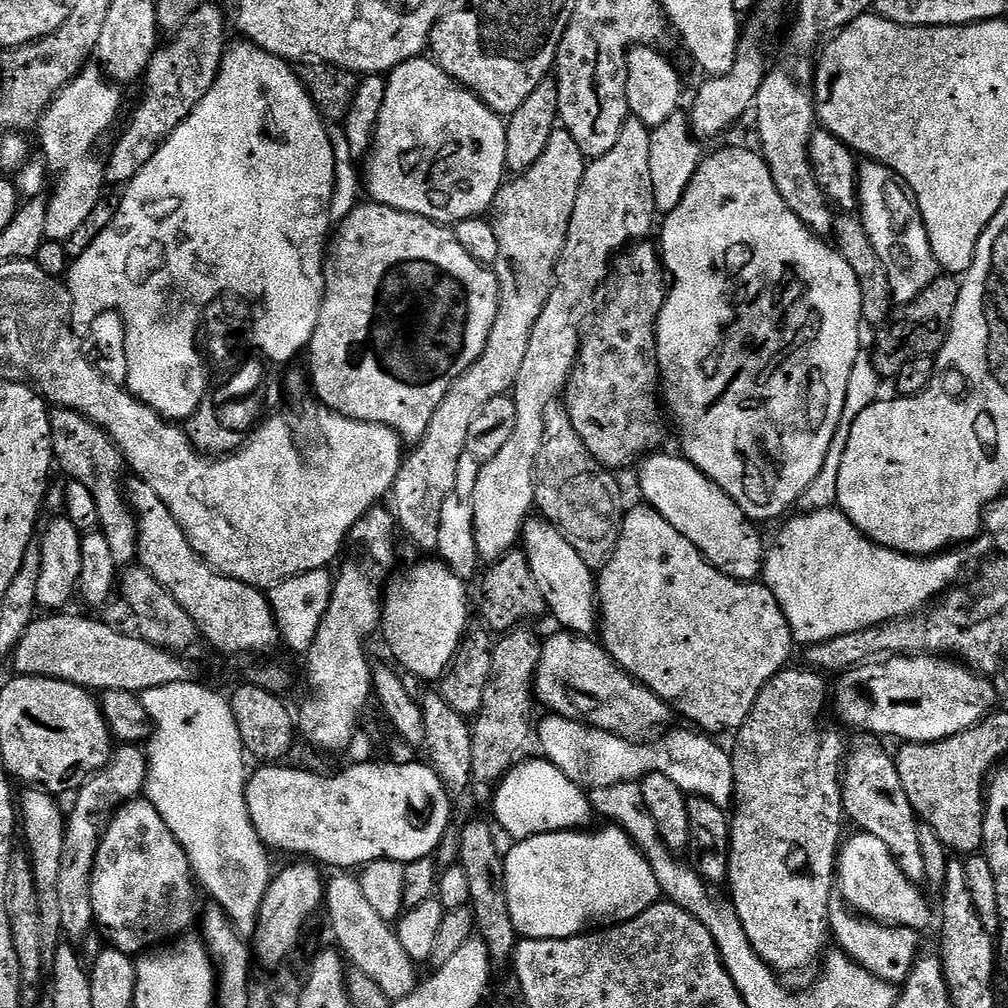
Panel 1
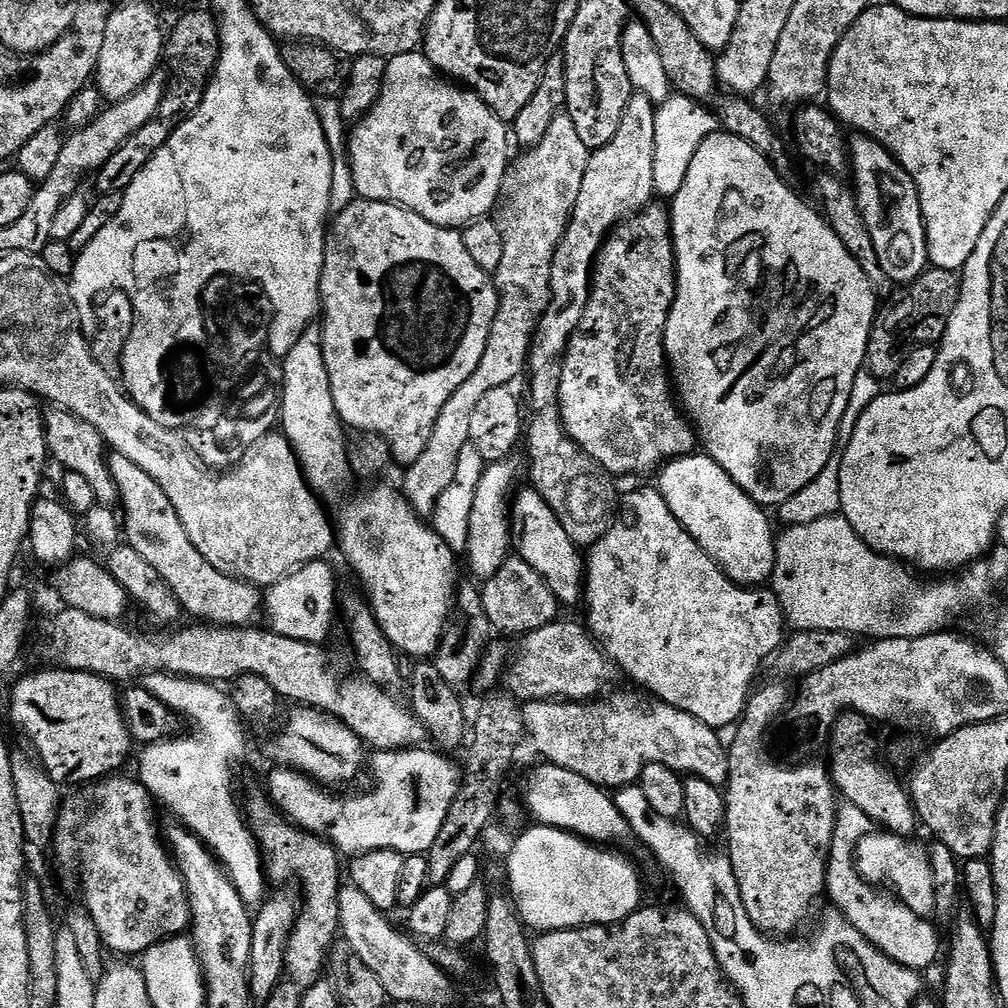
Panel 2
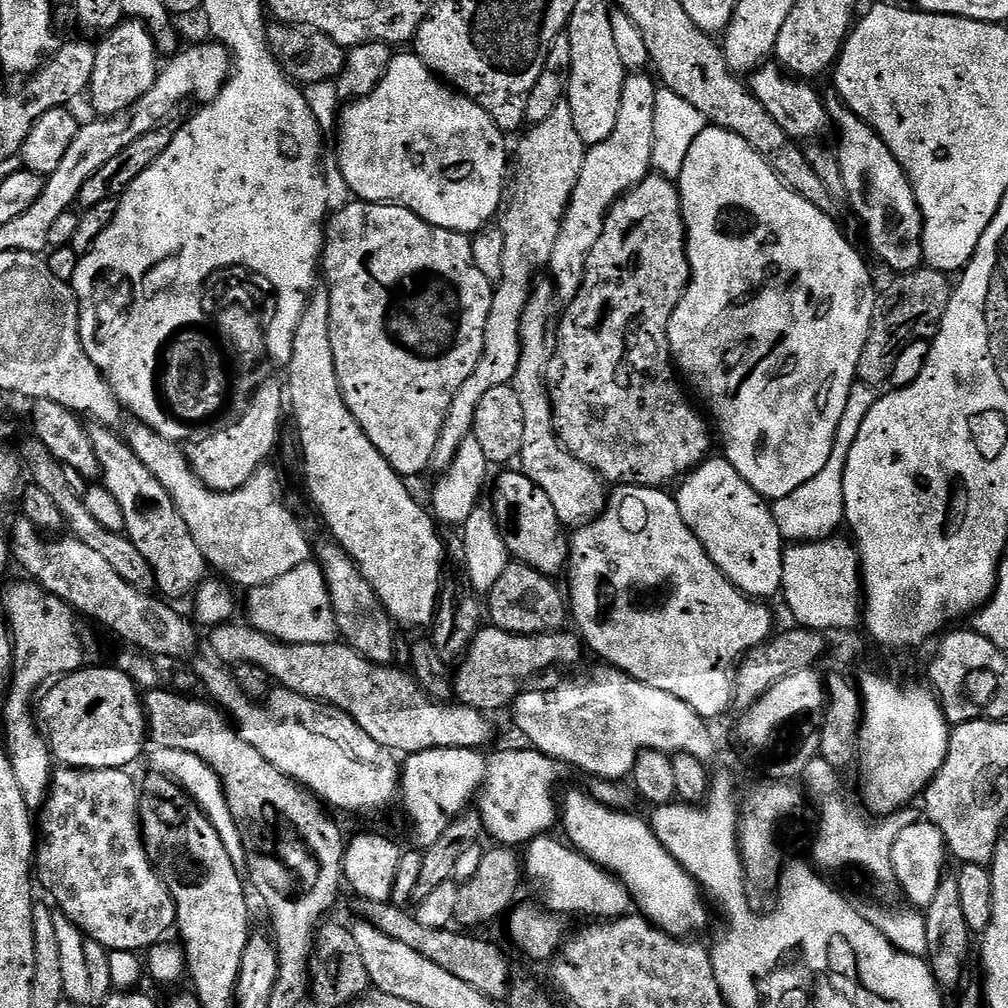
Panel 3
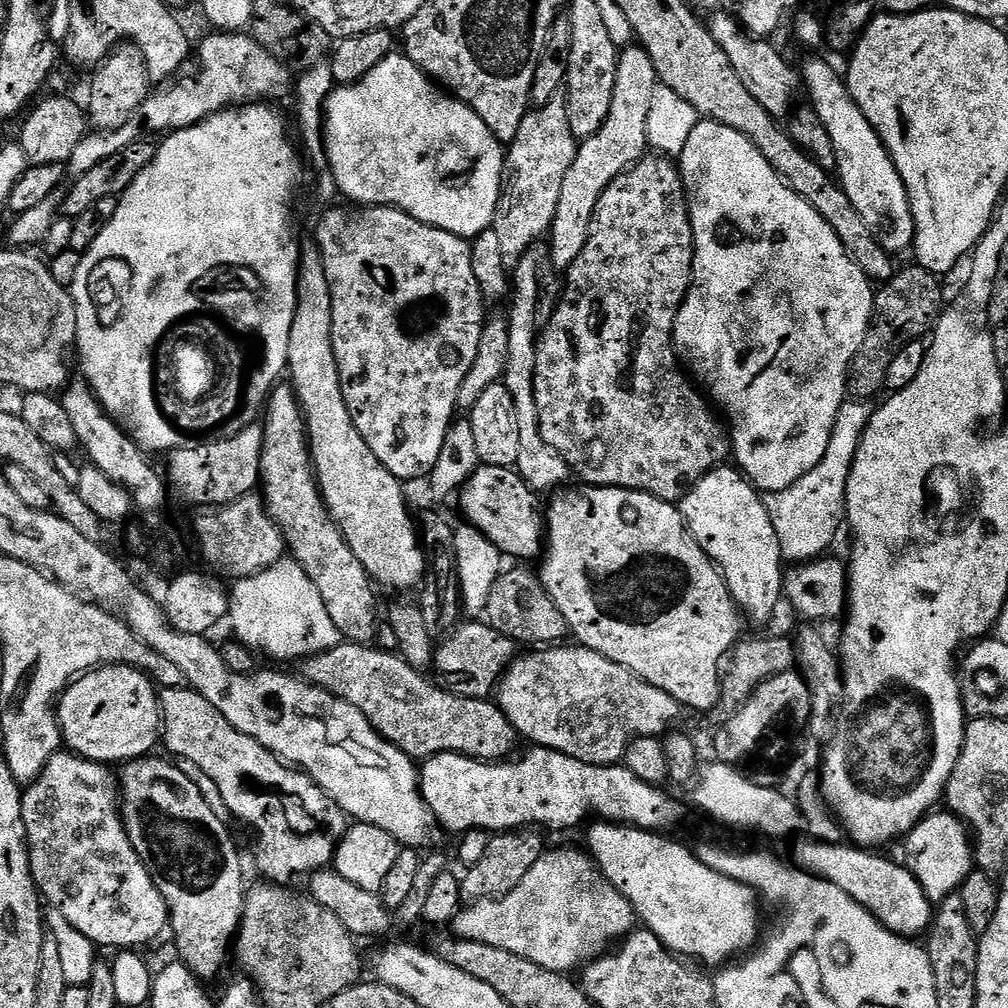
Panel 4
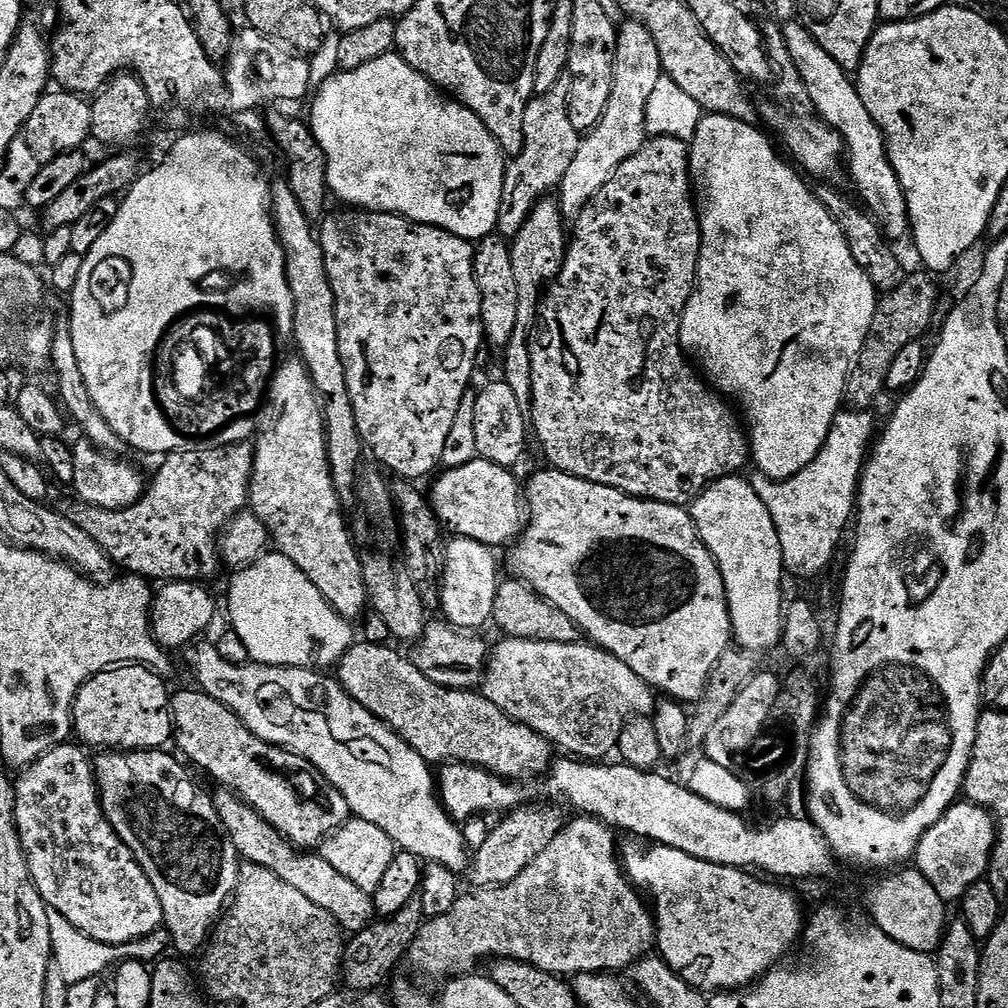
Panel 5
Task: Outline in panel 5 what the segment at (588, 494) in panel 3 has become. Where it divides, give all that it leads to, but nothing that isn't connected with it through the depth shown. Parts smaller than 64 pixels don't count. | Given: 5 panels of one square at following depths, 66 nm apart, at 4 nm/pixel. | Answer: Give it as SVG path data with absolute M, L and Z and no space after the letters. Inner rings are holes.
M559 199L539 200L522 228L518 230L518 234L511 237L510 240L512 261L514 262L514 286L518 286L518 323L514 325L514 334L510 334L510 342L502 350L502 356L504 356L502 380L503 383L510 386L510 390L514 390L518 402L525 410L532 407L532 367L530 366L532 345L530 341L538 324L538 313L542 307L542 297L545 295L546 285L555 281L556 275L564 264L565 220L566 218L560 213ZM544 283L546 283L545 288ZM540 295L542 295L541 300Z

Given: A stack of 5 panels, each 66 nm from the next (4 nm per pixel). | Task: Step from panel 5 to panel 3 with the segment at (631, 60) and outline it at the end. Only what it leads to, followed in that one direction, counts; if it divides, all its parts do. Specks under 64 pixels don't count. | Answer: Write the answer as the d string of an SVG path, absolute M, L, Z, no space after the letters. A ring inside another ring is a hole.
M643 71L625 75L622 86L622 102L618 106L618 122L614 122L614 130L606 142L598 142L591 145L584 153L582 162L582 174L578 174L578 182L574 186L574 192L568 202L568 209L562 218L562 226L558 230L558 238L554 241L554 250L550 254L546 268L550 273L550 279L556 289L557 297L561 301L573 300L578 294L580 283L584 280L584 264L588 261L588 255L594 250L594 242L602 234L604 219L608 217L608 211L612 209L615 200L619 200L634 186L638 186L653 171L652 151L654 150L654 102L658 84L651 75Z

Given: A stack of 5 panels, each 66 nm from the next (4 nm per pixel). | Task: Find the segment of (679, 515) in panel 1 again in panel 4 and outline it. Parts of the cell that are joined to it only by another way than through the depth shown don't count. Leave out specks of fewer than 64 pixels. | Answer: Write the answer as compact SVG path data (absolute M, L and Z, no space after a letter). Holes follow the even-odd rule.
M721 466L713 472L707 472L684 495L684 499L679 501L678 507L684 515L684 523L688 525L688 533L698 542L698 546L702 546L704 553L723 574L737 608L747 619L749 616L754 623L764 624L771 618L776 603L782 600L782 557L778 546L778 534L774 534L774 522L770 522L770 514L766 510L761 493L743 472L735 467L728 467Z

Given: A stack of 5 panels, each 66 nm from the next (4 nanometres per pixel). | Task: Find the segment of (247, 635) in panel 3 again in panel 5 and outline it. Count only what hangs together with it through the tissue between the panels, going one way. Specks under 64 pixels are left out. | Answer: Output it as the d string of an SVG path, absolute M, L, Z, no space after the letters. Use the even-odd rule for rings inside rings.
M353 643L352 649L340 659L338 671L341 686L363 708L370 710L370 714L383 720L392 731L399 734L429 765L443 766L449 762L473 764L476 768L485 768L506 780L520 782L525 779L523 776L531 772L547 773L554 763L554 746L545 736L538 735L530 730L530 726L520 724L498 710L498 706L494 706L494 702L490 702L479 691L447 688L430 682L407 655L399 656L394 649L384 644Z

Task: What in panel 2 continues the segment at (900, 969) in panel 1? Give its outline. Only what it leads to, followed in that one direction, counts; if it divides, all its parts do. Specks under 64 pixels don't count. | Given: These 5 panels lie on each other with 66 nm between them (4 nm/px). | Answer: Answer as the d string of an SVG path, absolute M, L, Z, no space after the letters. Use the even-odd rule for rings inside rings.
M847 802L841 803L836 809L836 825L834 826L832 844L828 847L828 866L824 873L824 883L826 885L827 899L832 899L831 907L839 912L841 916L847 920L850 926L854 926L854 930L858 930L863 934L865 940L869 940L882 955L888 959L898 962L907 968L917 970L925 970L936 960L936 955L941 955L942 940L936 934L936 928L931 924L931 919L919 916L912 908L899 899L893 898L891 895L883 896L880 890L877 890L868 881L860 876L860 871L856 869L854 853L856 845L860 844L862 838L873 835L874 825L870 817L862 814L862 810L858 810L858 806Z

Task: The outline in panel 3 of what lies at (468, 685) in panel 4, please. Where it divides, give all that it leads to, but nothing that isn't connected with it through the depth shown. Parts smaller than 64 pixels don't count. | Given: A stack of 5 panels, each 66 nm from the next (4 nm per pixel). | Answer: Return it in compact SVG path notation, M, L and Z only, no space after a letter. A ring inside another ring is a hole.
M481 627L464 653L459 665L461 668L454 678L455 685L462 686L461 703L485 714L493 714L507 704L509 707L525 691L526 685L532 682L527 680L534 679L539 672L547 668L568 668L578 663L580 648L581 637L576 634L571 636L568 630L538 636L515 636L513 632L501 628Z

